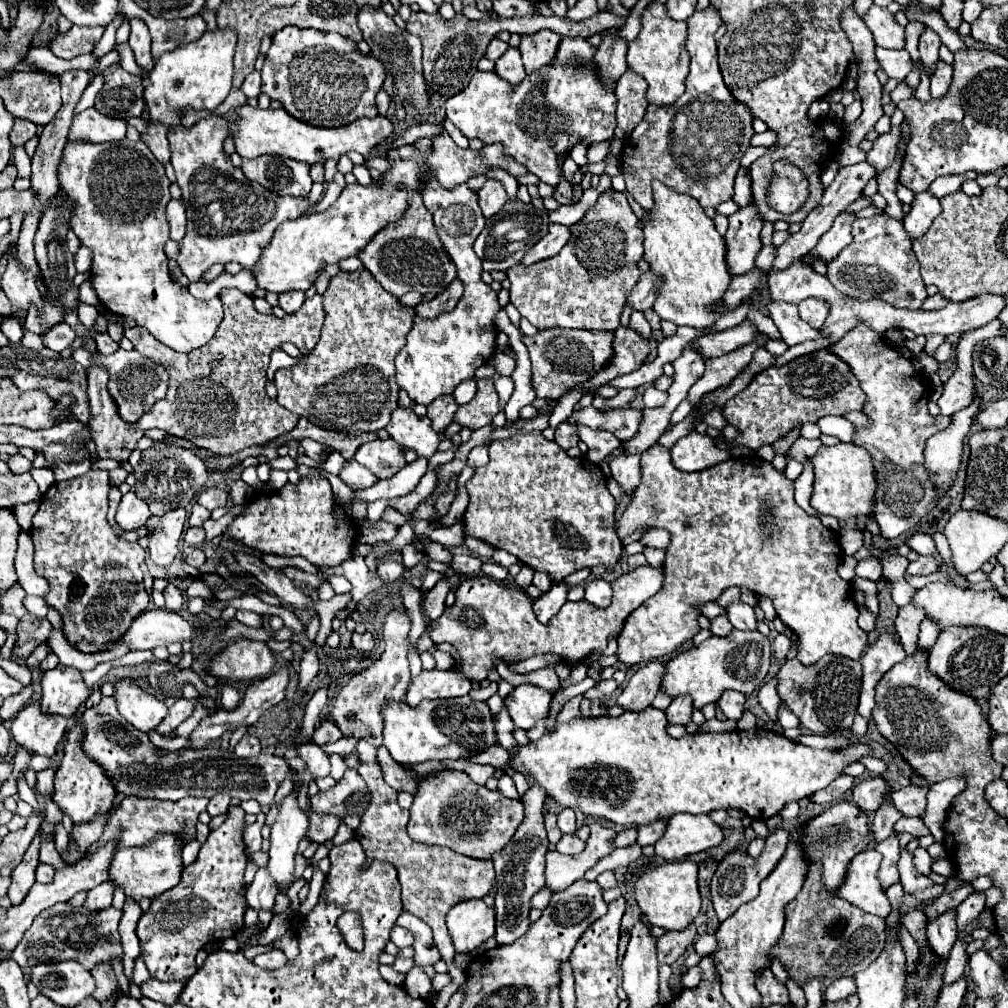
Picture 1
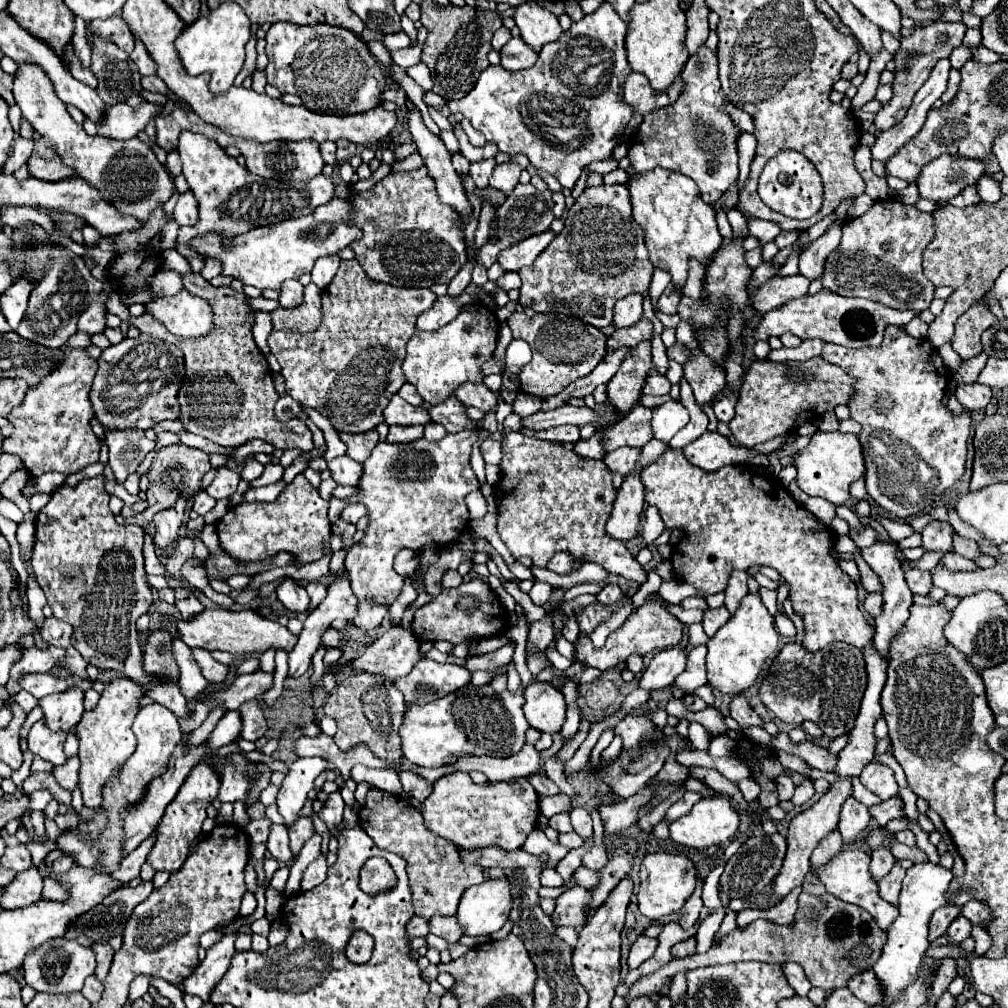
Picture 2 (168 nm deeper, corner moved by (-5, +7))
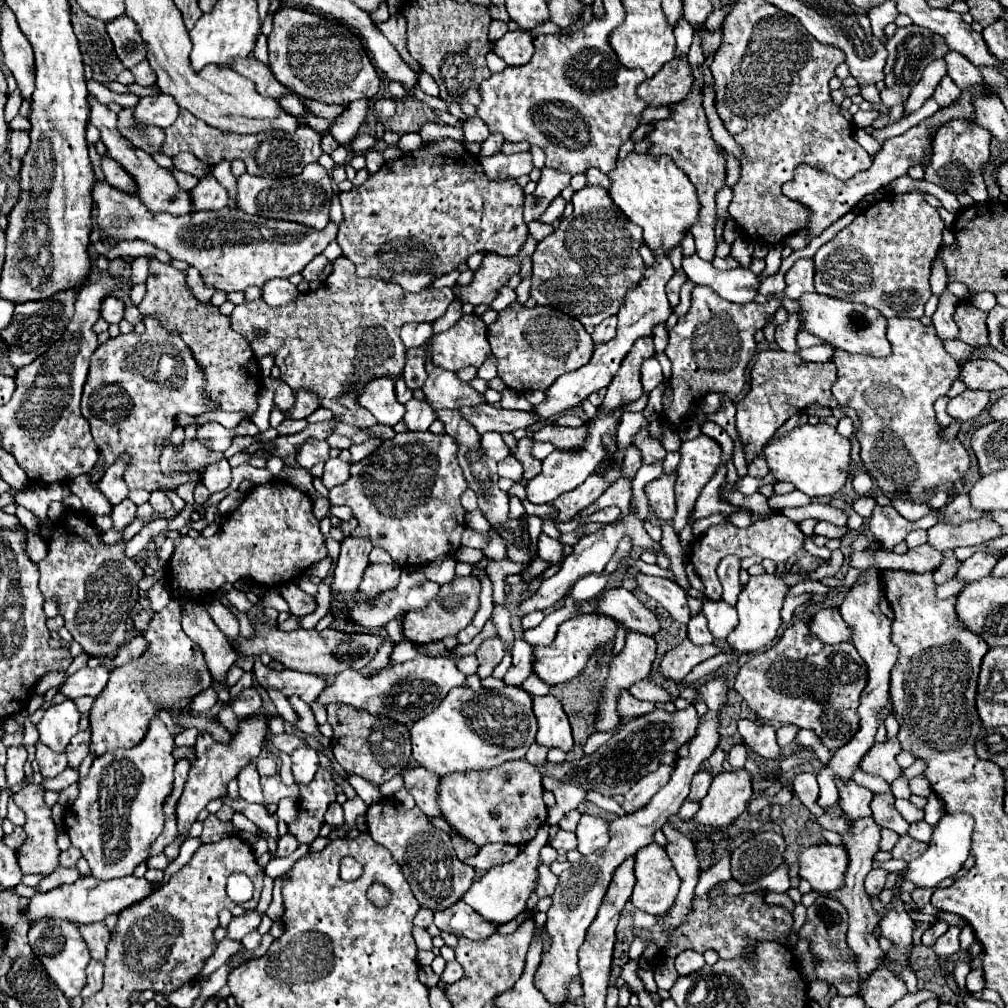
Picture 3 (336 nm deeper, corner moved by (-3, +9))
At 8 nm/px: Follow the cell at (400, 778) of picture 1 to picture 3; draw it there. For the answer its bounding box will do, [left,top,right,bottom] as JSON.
[404,767,442,817]

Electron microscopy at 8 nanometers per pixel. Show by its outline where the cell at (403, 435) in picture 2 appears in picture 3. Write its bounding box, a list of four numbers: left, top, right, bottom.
[404,399,436,431]

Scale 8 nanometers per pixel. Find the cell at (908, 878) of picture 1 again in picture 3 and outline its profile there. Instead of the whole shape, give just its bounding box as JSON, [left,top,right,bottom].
[870,793,910,835]

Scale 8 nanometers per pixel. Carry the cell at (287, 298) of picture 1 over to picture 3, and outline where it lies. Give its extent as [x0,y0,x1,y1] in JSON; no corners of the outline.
[262,278,300,307]

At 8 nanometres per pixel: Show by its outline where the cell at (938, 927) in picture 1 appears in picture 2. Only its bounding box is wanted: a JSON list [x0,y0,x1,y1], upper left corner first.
[928,957,956,1005]

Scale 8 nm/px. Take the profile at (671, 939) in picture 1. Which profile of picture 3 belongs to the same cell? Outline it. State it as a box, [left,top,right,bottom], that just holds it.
[676,951,704,977]

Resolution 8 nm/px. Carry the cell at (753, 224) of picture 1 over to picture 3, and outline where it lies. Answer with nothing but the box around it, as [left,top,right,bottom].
[662,285,782,427]

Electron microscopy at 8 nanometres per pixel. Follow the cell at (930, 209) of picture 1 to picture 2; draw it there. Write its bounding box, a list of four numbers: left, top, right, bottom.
[916,155,984,203]

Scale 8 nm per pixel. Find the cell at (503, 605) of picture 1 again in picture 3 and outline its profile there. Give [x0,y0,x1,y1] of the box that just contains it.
[402,575,480,645]

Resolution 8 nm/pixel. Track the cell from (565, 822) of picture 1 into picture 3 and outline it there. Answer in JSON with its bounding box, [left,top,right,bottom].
[576,813,610,855]

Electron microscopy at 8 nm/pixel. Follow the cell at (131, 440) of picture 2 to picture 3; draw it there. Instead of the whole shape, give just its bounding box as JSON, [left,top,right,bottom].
[98,457,128,505]

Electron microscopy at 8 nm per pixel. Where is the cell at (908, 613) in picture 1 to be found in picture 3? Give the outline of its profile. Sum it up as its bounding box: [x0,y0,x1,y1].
[936,551,960,585]

